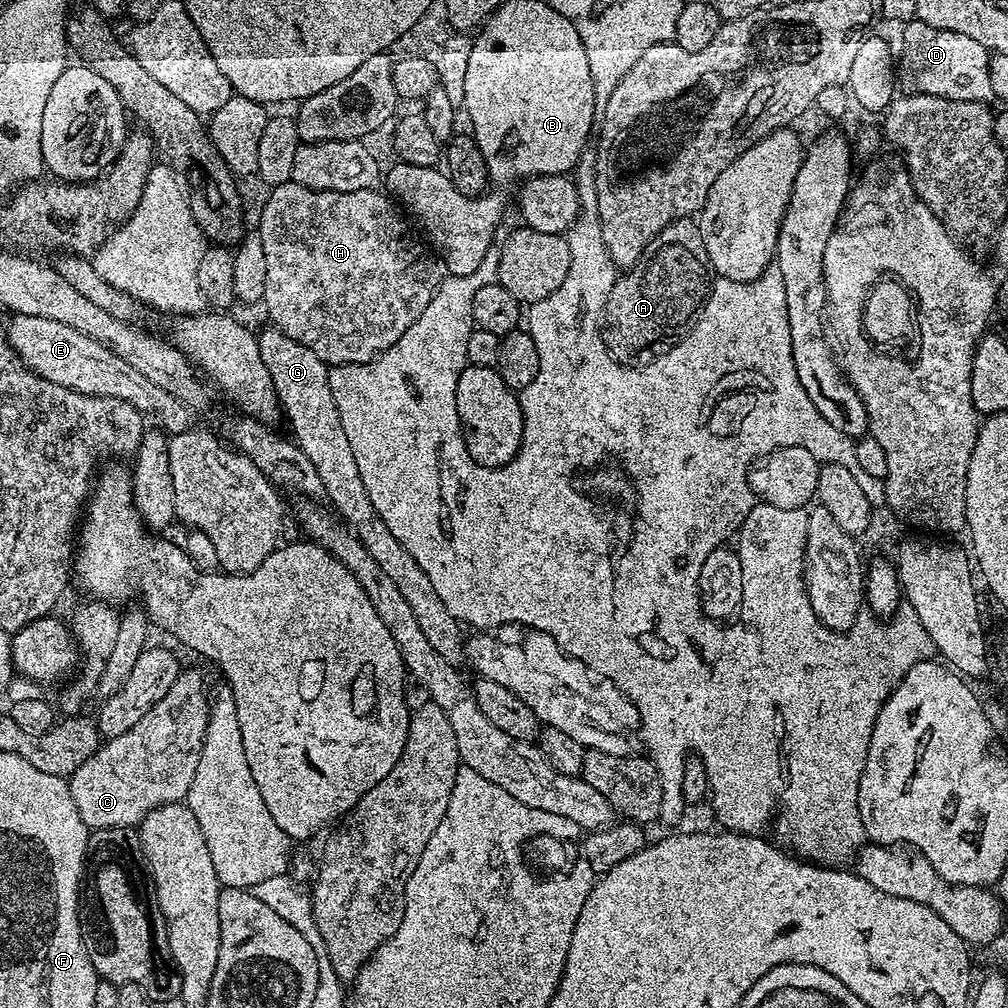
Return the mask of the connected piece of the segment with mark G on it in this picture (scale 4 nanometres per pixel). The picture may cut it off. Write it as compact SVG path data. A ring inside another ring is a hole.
M267 327L259 329L256 338L262 362L266 362L266 370L270 370L279 407L282 412L284 408L288 415L288 424L293 432L291 435L306 458L314 462L314 470L318 470L318 478L322 478L324 483L327 500L332 502L331 507L343 518L356 539L368 548L370 558L378 562L382 574L388 575L394 586L398 586L402 598L406 598L410 610L414 610L414 618L418 618L418 627L426 634L430 646L434 646L434 650L438 650L438 654L442 654L442 658L446 658L449 664L459 665L466 656L465 629L454 618L454 614L446 610L442 598L438 598L438 590L434 590L426 570L422 570L422 566L414 562L410 550L406 550L406 546L402 546L402 542L398 542L398 538L390 534L386 522L378 518L370 502L370 494L362 482L362 474L358 472L354 450L350 450L350 438L346 438L336 399L328 385L329 365L324 364L322 358L314 354L314 350L302 346L300 342L294 342L294 338L284 334L280 328Z

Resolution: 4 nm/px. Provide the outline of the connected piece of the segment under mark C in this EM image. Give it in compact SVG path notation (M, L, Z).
M181 671L180 676L166 690L162 702L158 702L142 718L126 730L126 734L111 737L101 743L96 753L74 770L68 780L68 789L74 798L74 806L78 806L78 814L82 814L82 822L90 830L97 828L132 828L146 818L148 812L160 808L164 804L175 804L187 797L190 786L194 782L194 774L198 770L198 758L202 754L206 726L210 711L210 699L204 689L204 680L196 672Z

